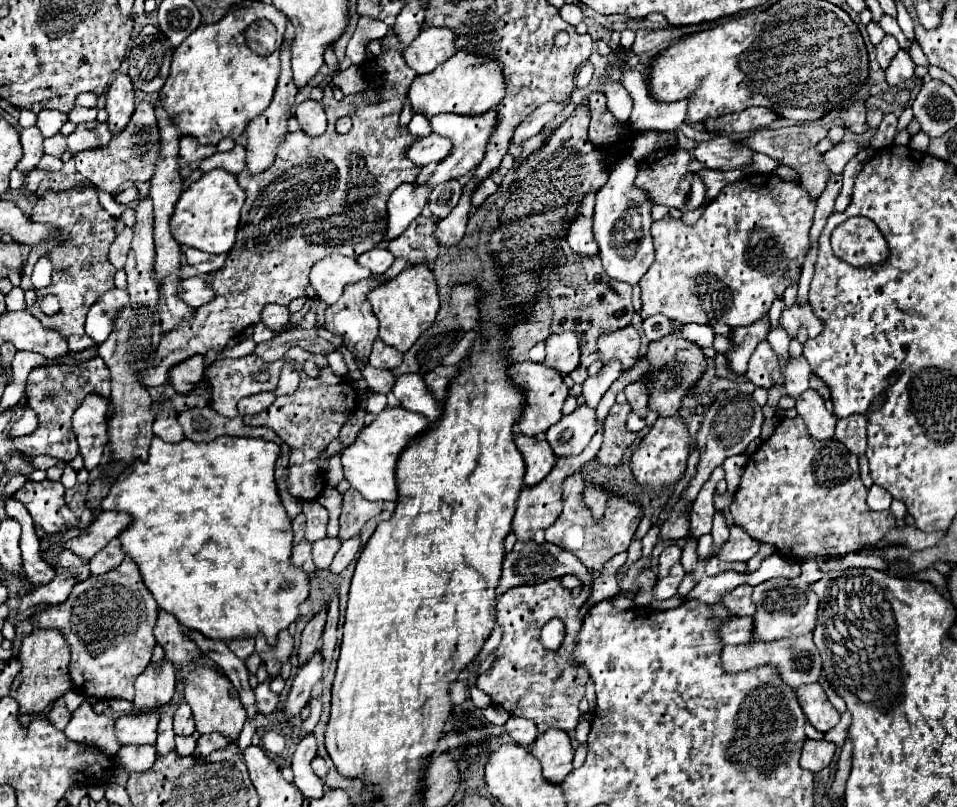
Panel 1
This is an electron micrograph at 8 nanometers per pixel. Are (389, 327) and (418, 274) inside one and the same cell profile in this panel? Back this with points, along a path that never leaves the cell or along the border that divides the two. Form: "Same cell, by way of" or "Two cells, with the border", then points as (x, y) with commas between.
Same cell, by way of (400, 321), (399, 297)

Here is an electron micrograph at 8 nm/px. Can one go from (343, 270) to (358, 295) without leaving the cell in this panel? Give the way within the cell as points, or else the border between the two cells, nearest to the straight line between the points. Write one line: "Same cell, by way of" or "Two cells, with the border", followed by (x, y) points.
Two cells, with the border (328, 306), (334, 305), (340, 299), (344, 287), (373, 276)

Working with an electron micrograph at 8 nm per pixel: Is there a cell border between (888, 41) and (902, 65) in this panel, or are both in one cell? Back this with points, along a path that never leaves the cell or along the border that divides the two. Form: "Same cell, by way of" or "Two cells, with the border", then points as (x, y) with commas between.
Two cells, with the border (885, 70), (887, 70), (887, 68), (890, 66), (890, 63), (895, 59), (895, 56), (898, 54), (898, 51), (900, 51), (901, 48)

